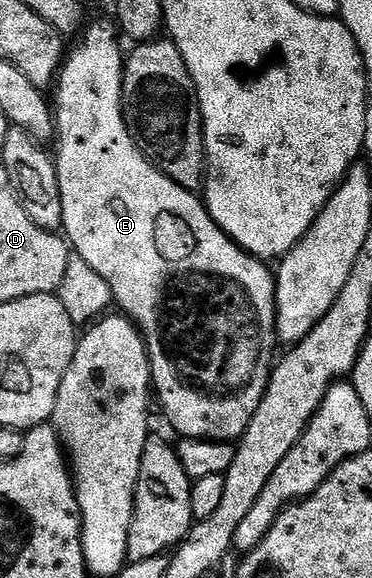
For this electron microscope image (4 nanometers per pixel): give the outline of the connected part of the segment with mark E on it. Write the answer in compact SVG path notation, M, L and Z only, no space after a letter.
M95 20L86 25L85 31L82 33L83 41L76 46L75 49L66 53L65 59L59 69L58 77L53 85L53 93L55 92L55 100L53 96L53 115L55 117L55 135L53 147L55 157L55 169L57 170L57 178L61 186L61 210L63 211L63 226L62 231L65 233L66 239L69 241L70 247L73 249L74 255L85 258L85 262L89 262L89 266L93 266L93 270L97 270L105 282L109 282L111 287L111 294L116 305L120 304L122 313L127 316L129 320L138 328L139 332L143 335L143 341L147 343L147 357L151 363L151 382L153 385L154 395L159 395L159 404L163 407L163 412L167 415L167 420L176 428L180 433L178 434L183 438L192 438L194 440L225 440L228 442L238 441L243 432L249 426L249 422L253 418L253 414L257 414L257 406L261 406L261 398L265 394L267 384L271 380L271 370L273 361L276 359L275 348L277 349L277 337L275 335L275 276L273 275L266 263L260 260L258 256L252 256L239 244L234 244L230 238L217 226L217 222L213 222L213 218L207 213L207 205L203 203L202 199L192 189L183 188L176 182L170 180L167 175L159 171L152 161L148 160L146 152L139 147L135 142L135 137L131 135L130 130L127 129L127 119L123 117L123 65L125 63L124 49L119 49L119 44L115 41L115 32L117 36L117 28L114 23L111 24L107 20Z

